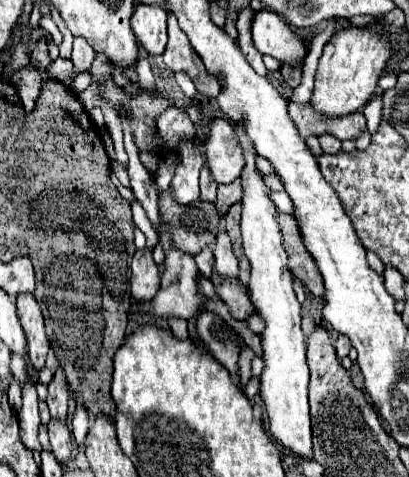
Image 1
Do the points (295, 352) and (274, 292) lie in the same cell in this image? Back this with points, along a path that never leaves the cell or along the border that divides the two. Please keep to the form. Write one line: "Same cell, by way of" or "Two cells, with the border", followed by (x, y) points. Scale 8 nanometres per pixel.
Same cell, by way of (282, 324)

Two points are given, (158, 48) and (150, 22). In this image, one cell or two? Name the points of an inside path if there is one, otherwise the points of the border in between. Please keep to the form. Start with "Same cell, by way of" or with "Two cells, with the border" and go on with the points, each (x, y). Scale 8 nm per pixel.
Same cell, by way of (147, 37)

